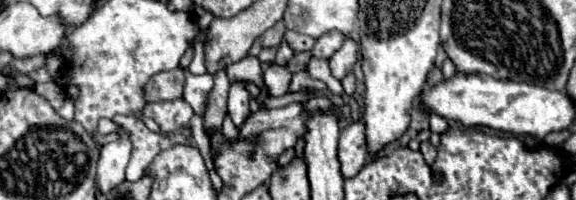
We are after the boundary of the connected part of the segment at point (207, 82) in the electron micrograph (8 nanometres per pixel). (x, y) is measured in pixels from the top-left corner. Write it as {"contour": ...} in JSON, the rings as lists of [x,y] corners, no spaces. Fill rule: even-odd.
{"contour":[[[185,71],[185,93],[183,99],[193,107],[197,115],[205,113],[205,101],[207,93],[213,87],[213,77],[211,75],[191,75]]]}

